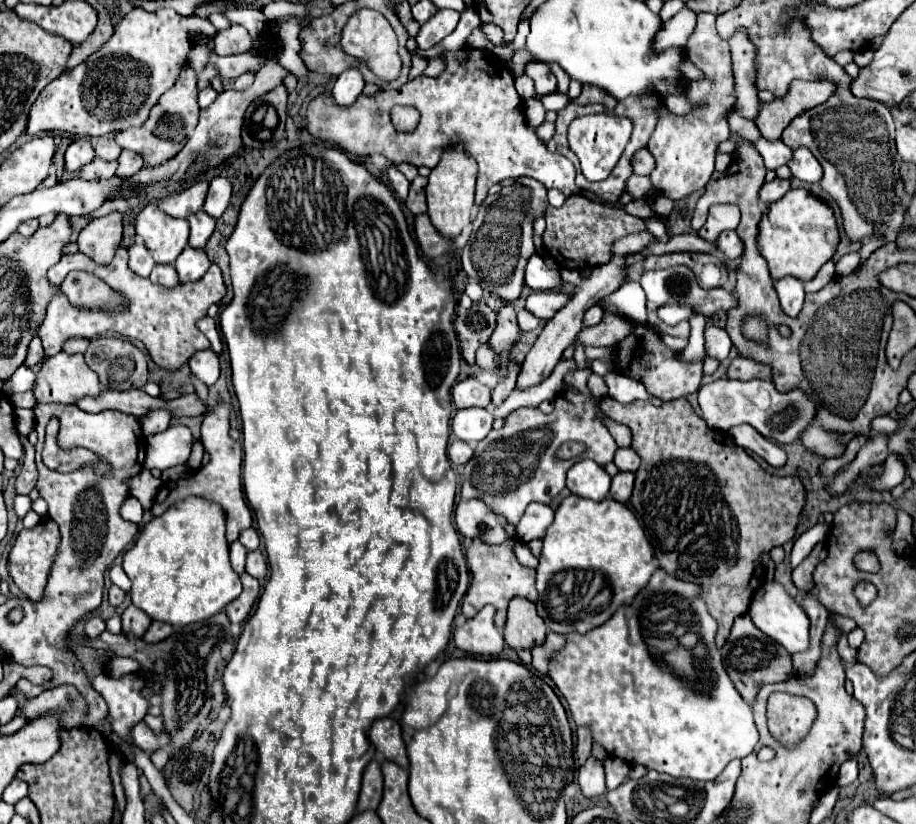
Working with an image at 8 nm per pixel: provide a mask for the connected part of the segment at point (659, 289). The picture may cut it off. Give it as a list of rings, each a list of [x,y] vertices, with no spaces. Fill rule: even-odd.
[[[677,265],[659,271],[645,271],[641,277],[641,287],[645,287],[647,293],[647,311],[657,311],[661,305],[667,303],[677,303],[677,305],[693,305],[693,313],[711,317],[713,313],[717,313],[717,309],[729,311],[731,307],[737,305],[737,299],[727,289],[703,289],[697,283],[695,271],[689,269],[687,265]]]

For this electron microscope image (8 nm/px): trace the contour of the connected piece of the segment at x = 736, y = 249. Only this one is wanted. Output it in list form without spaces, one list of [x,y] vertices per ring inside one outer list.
[[[725,231],[721,233],[721,237],[717,239],[717,251],[725,257],[725,259],[737,259],[743,253],[743,243],[737,237],[735,231]]]

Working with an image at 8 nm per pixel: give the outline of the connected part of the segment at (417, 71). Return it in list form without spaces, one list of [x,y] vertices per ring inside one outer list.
[[[415,53],[415,55],[413,55],[413,65],[411,65],[409,79],[413,79],[413,77],[421,75],[421,73],[425,71],[425,67],[427,67],[427,57],[425,57],[425,55],[421,55],[421,53]]]

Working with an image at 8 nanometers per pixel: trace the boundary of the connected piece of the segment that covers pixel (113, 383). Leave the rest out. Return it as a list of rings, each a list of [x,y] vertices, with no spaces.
[[[93,339],[85,351],[87,365],[99,375],[103,389],[143,389],[149,379],[147,357],[123,339]]]

